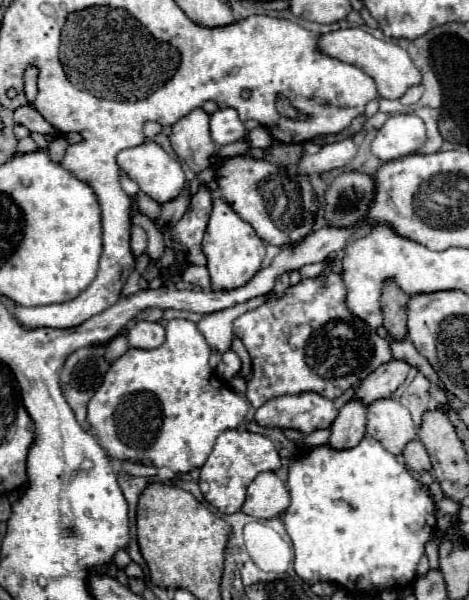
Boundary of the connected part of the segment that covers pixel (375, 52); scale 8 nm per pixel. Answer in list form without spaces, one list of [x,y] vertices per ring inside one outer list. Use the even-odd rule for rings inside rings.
[[[348,27],[348,29],[324,33],[320,37],[320,49],[322,49],[322,53],[326,53],[330,57],[336,57],[344,63],[356,65],[358,69],[366,71],[376,81],[378,95],[382,99],[400,99],[410,87],[422,83],[422,73],[412,63],[406,49],[402,49],[400,45],[396,45],[392,41],[380,41],[358,27]]]

